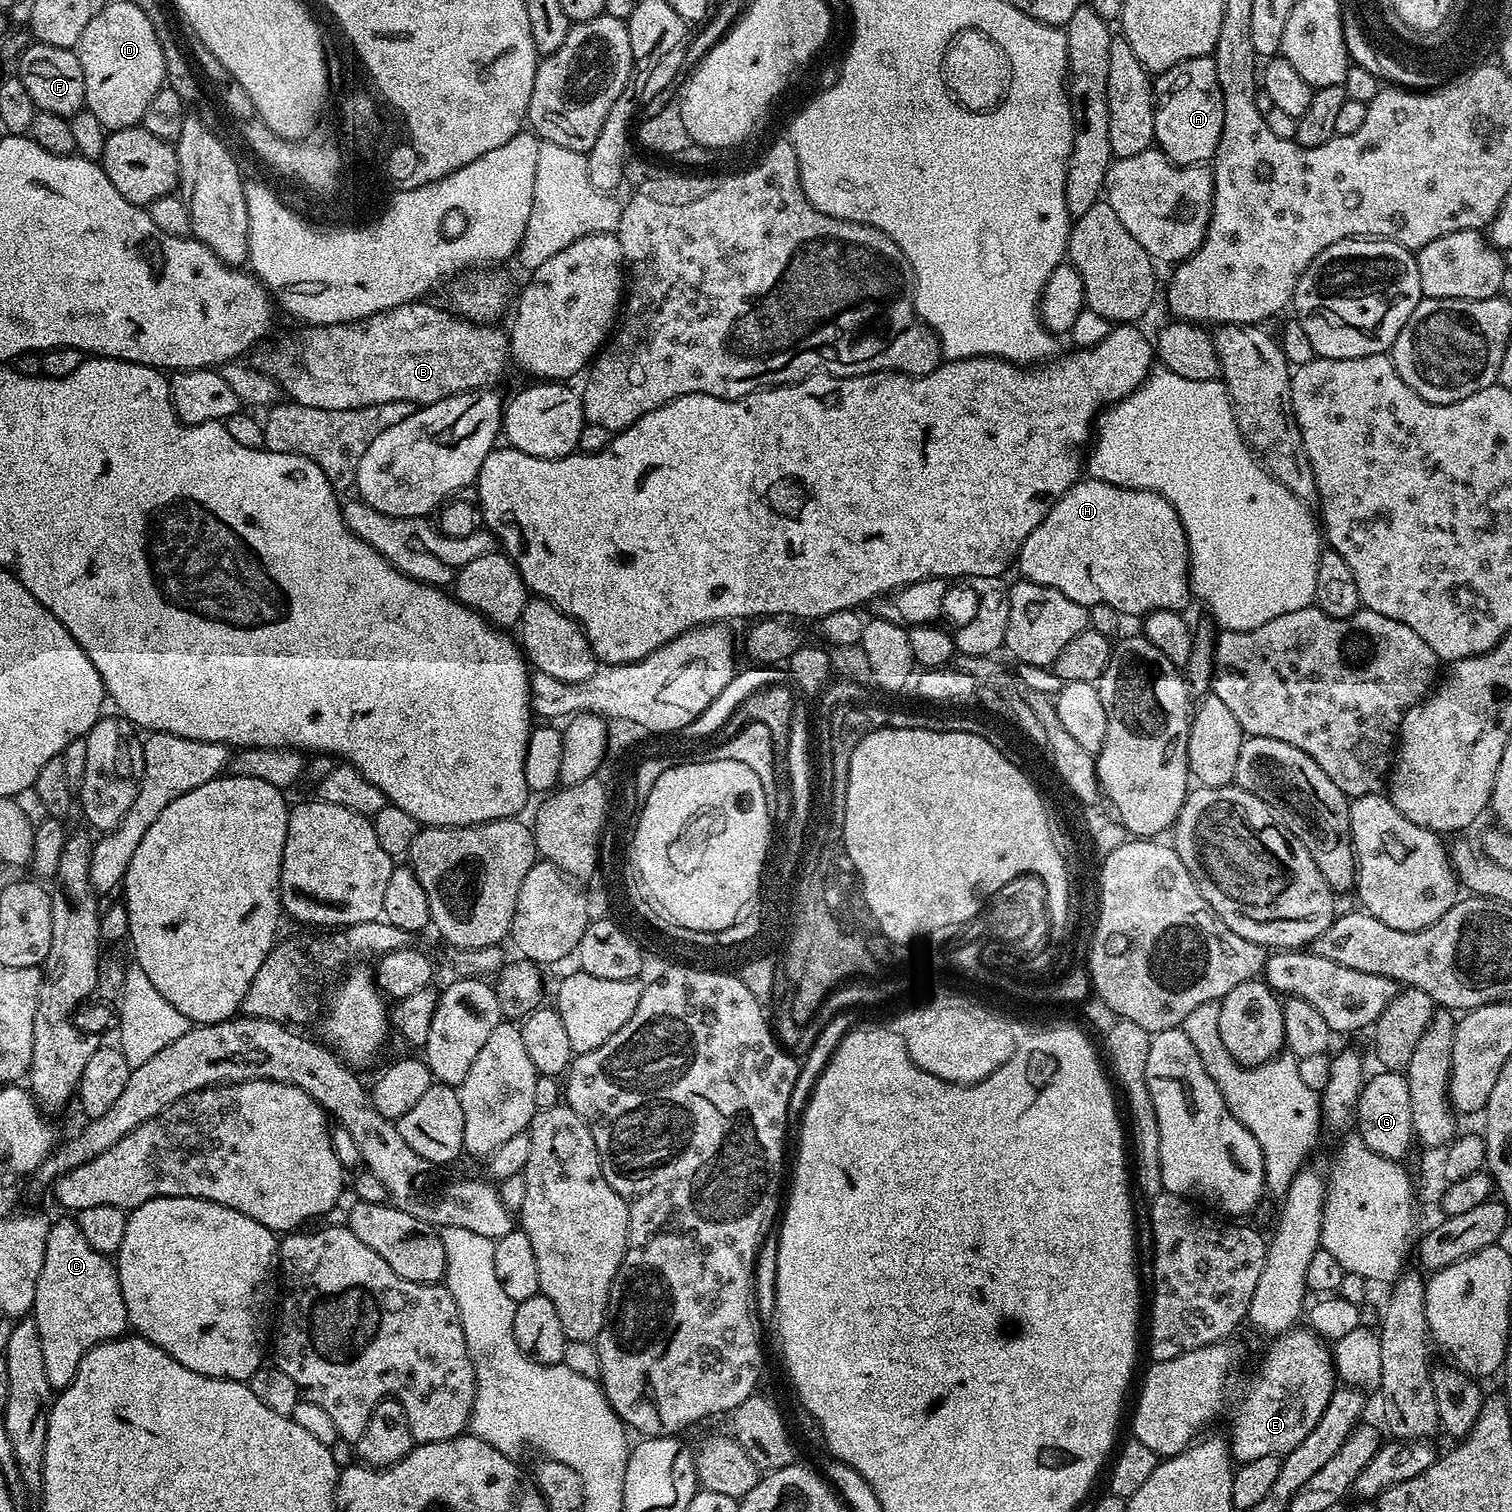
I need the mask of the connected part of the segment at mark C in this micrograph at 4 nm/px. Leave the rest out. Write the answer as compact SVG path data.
M68 1219L52 1220L50 1234L46 1238L46 1258L42 1262L42 1274L38 1274L38 1290L34 1294L31 1310L42 1340L42 1363L46 1365L46 1378L53 1390L62 1390L70 1383L82 1358L93 1346L115 1340L130 1328L115 1263L90 1246L75 1219Z

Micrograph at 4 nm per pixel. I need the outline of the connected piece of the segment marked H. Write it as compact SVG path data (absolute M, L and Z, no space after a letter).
M1081 478L1054 502L1038 526L1020 544L1019 575L1066 594L1085 606L1114 606L1125 617L1143 618L1154 610L1184 612L1190 601L1188 539L1174 506L1162 494Z

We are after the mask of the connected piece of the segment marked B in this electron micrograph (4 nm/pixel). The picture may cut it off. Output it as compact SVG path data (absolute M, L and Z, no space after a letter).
M413 302L403 304L402 306L394 306L385 312L379 312L373 316L366 317L365 320L354 320L350 324L322 324L319 326L301 327L301 332L297 334L293 340L280 340L277 344L272 344L269 348L260 346L251 353L251 367L257 368L264 375L278 385L284 392L289 401L301 404L302 406L310 406L318 410L358 410L359 408L369 408L370 406L378 406L379 404L389 404L390 402L398 402L404 400L407 404L413 406L423 406L433 404L442 398L450 398L454 394L462 394L463 392L473 392L479 388L492 388L504 376L508 364L510 368L510 336L507 331L504 332L500 326L489 326L487 324L474 324L470 320L465 320L451 311L443 312L440 308L435 308L432 304L424 304L428 302Z

